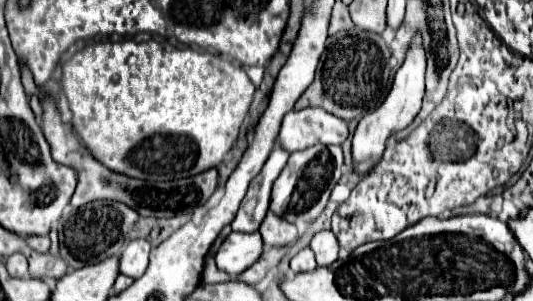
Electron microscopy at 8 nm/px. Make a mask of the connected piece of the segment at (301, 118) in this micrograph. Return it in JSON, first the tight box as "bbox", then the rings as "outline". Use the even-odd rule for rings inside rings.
{"bbox":[277,109,347,151],"outline":[[[301,109],[289,111],[283,117],[277,143],[289,151],[303,151],[315,143],[341,145],[347,139],[347,121],[323,111],[323,109]]]}

